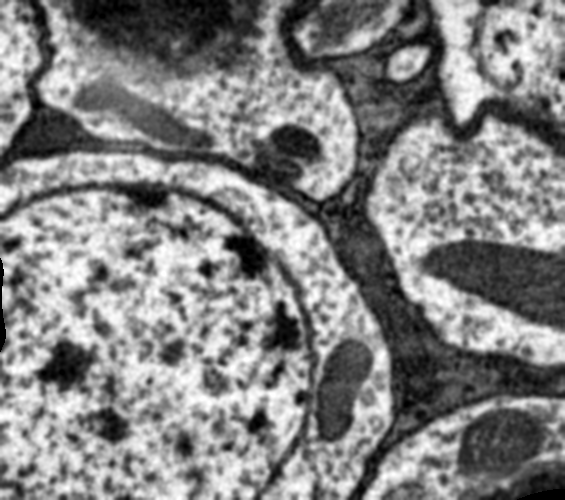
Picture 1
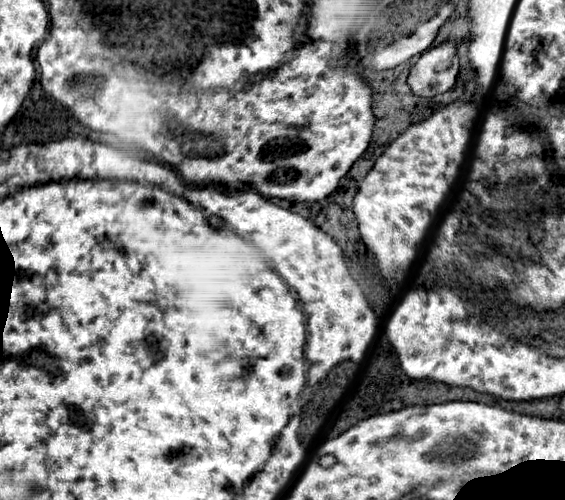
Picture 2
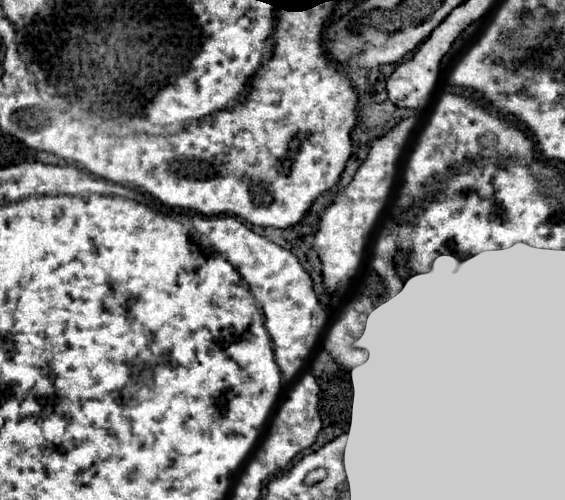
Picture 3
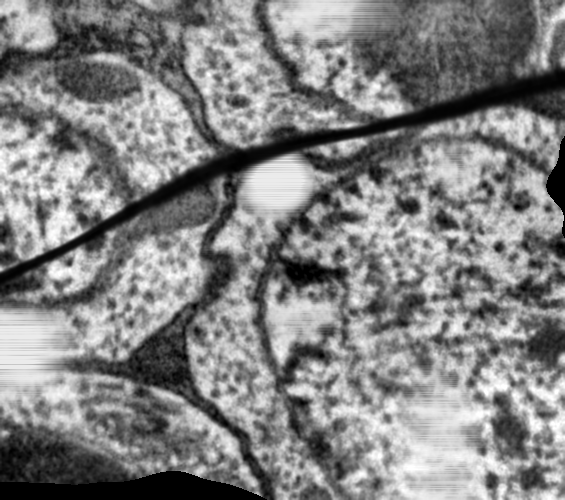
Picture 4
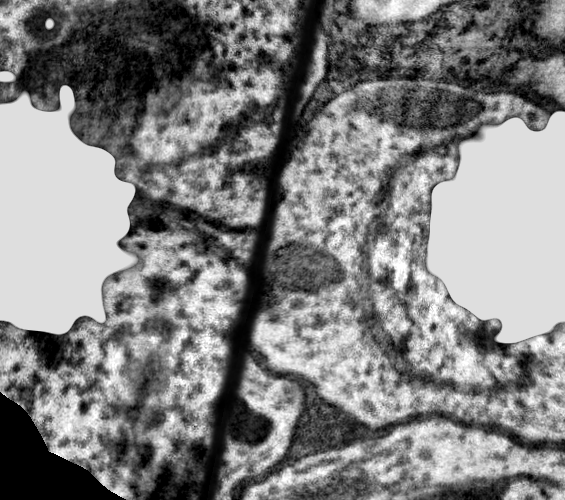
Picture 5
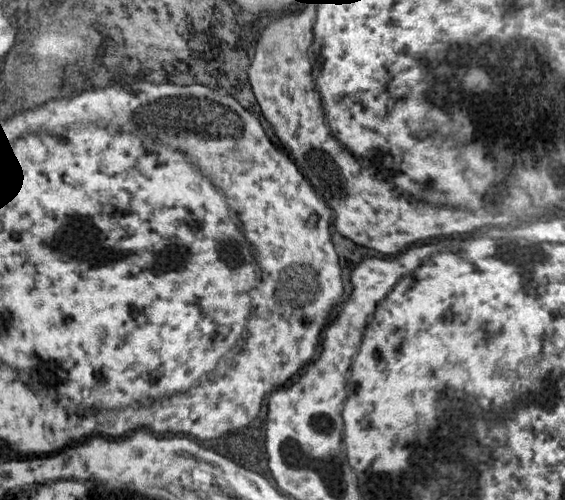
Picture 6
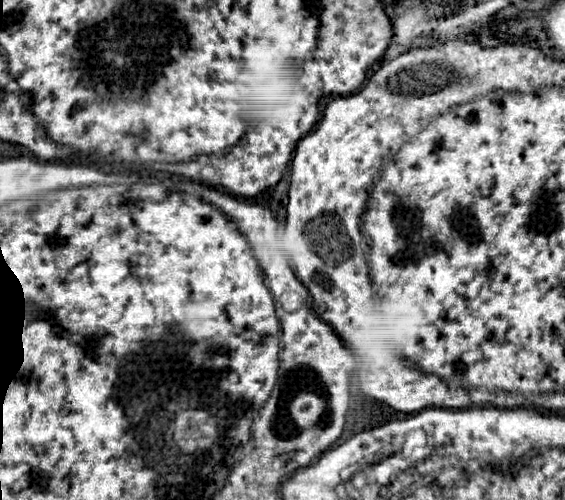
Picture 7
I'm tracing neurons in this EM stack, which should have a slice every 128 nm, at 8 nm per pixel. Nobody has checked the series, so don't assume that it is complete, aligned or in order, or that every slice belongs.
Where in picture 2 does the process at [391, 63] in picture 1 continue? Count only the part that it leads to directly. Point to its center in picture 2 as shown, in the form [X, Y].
[434, 73]

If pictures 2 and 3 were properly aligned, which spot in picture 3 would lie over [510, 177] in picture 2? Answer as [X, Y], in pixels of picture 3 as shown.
[498, 199]

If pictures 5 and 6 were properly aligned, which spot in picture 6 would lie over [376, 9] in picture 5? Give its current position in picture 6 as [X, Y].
[216, 22]

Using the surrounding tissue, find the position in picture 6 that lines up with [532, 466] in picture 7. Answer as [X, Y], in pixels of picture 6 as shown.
[101, 494]

